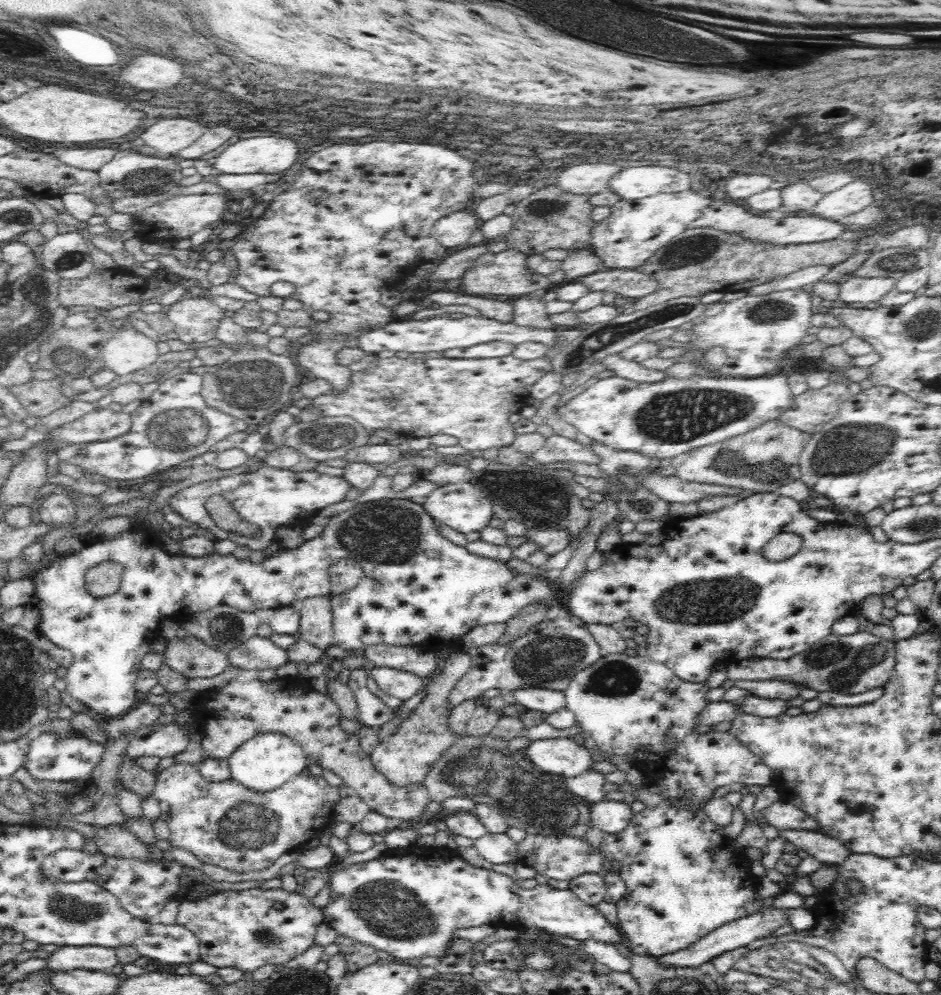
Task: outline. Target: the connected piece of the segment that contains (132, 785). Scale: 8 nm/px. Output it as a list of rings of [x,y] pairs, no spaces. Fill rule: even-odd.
[[[125,756],[119,771],[119,781],[126,788],[142,799],[153,796],[157,776],[152,770],[142,769],[136,760]]]

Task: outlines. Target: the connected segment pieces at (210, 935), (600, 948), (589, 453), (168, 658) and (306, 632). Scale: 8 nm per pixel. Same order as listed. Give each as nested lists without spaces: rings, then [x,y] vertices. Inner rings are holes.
[[[260,887],[218,891],[204,899],[181,900],[176,921],[195,934],[200,961],[216,968],[234,967],[244,973],[296,958],[314,944],[316,928],[322,923],[321,909],[301,892]],[[277,901],[283,904],[281,909],[274,907]]]
[[[590,939],[580,941],[578,951],[582,955],[589,954],[598,964],[606,964],[611,972],[629,972],[631,969],[631,960],[615,945]]]
[[[554,434],[549,436],[544,446],[532,456],[534,460],[543,465],[563,461],[598,464],[599,461],[592,448],[586,448],[574,440]]]
[[[190,634],[167,640],[163,655],[164,663],[187,679],[218,676],[230,666],[225,651],[208,646]]]
[[[330,597],[305,598],[300,610],[299,631],[303,639],[321,651],[332,645],[333,622]]]

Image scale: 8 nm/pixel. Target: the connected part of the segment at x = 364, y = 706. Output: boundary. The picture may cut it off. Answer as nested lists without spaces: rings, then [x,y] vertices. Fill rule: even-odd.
[[[363,668],[352,670],[347,684],[356,698],[358,709],[360,709],[358,720],[362,721],[364,728],[378,729],[382,727],[382,724],[395,718],[397,712],[390,709],[366,687],[365,673]]]

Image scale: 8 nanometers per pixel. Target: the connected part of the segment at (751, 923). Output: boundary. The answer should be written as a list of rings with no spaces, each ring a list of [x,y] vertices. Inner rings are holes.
[[[767,905],[750,916],[744,916],[715,928],[706,936],[689,944],[688,948],[684,950],[659,956],[657,963],[664,968],[699,968],[699,966],[702,966],[705,962],[724,954],[724,952],[730,952],[732,949],[740,948],[747,945],[750,941],[772,936],[771,933],[773,930],[779,926],[784,926],[784,924],[787,924],[785,909],[782,910]]]

